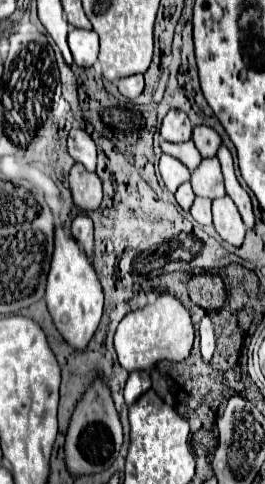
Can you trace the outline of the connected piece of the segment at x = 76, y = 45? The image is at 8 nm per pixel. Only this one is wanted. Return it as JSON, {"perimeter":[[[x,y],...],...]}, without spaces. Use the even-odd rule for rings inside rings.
{"perimeter":[[[72,28],[68,32],[68,44],[74,56],[74,62],[82,68],[90,68],[98,58],[98,34],[94,30]]]}

